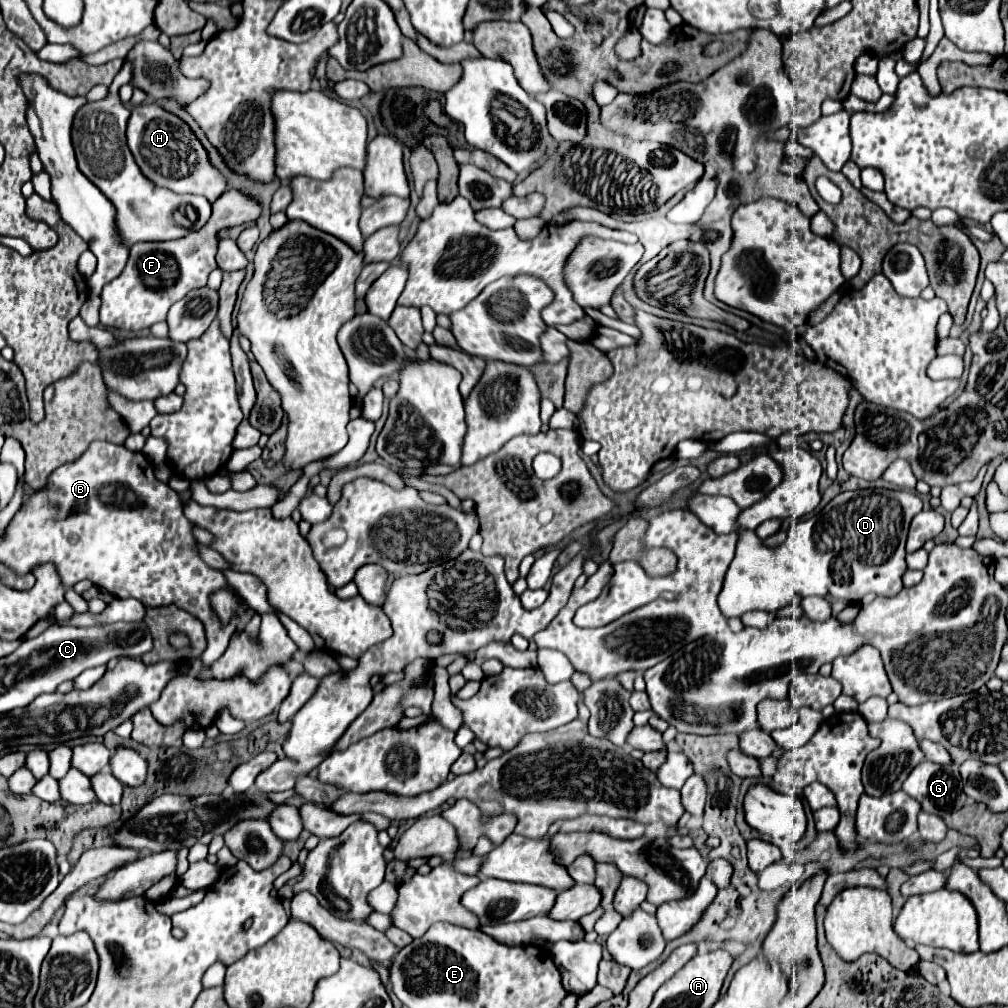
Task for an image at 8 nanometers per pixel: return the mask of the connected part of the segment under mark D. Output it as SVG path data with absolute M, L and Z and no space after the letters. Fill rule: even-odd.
M859 488L837 494L821 512L795 522L789 530L785 544L779 548L765 548L755 532L743 532L737 542L737 554L727 570L723 590L717 598L723 616L739 618L741 614L751 610L775 612L805 596L839 598L845 602L857 602L869 592L877 596L895 596L903 588L901 576L907 568L903 546L907 540L909 522L919 510L923 510L923 502L913 492L887 488Z

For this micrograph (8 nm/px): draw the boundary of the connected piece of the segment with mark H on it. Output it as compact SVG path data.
M157 104L133 108L127 124L127 144L141 172L157 186L165 186L179 194L199 194L209 202L215 202L215 198L225 192L225 178L209 164L207 152L197 136L181 118L165 112Z

